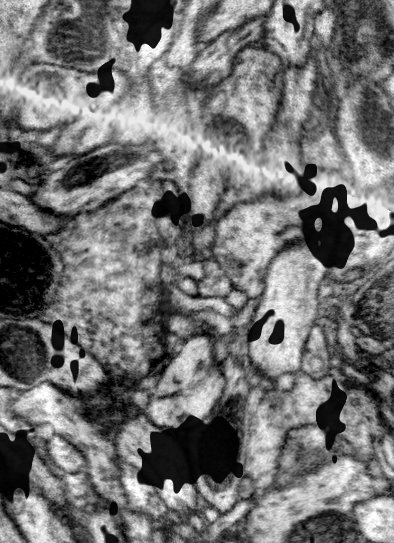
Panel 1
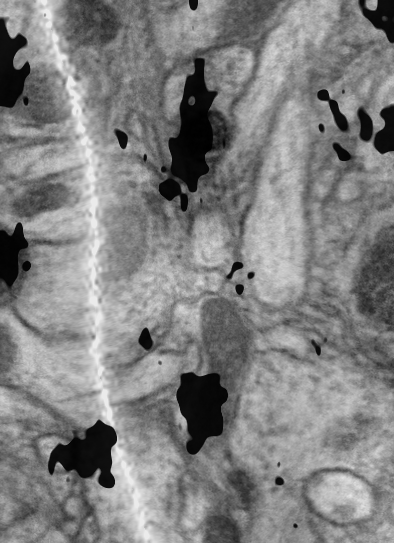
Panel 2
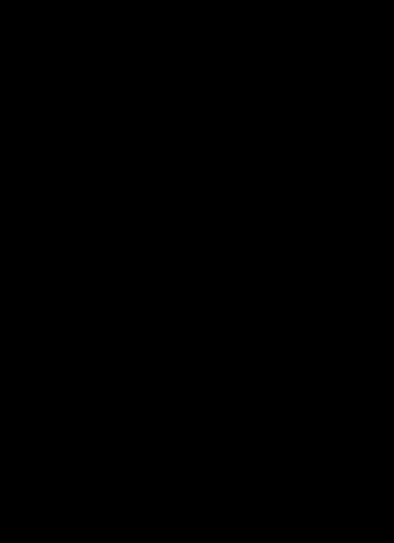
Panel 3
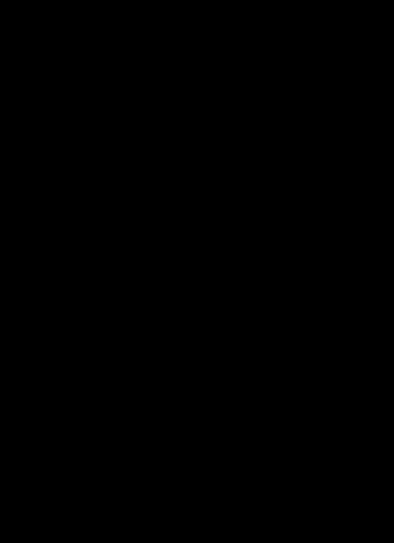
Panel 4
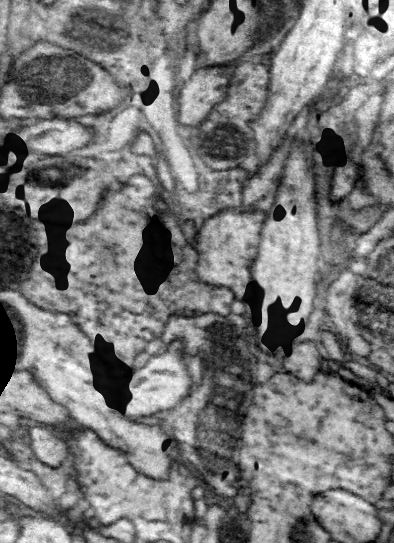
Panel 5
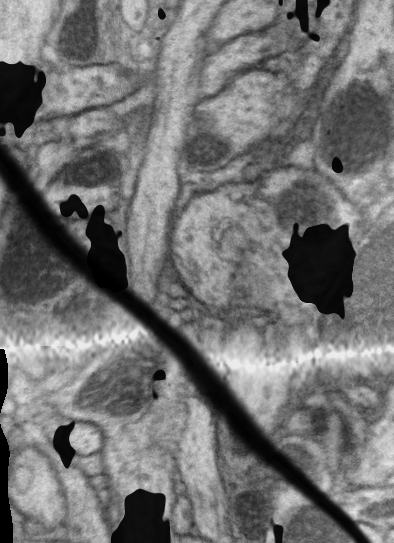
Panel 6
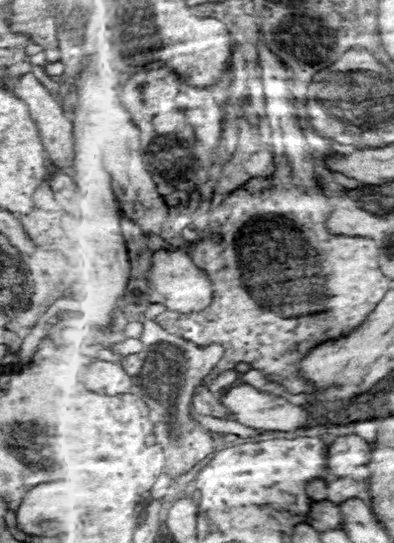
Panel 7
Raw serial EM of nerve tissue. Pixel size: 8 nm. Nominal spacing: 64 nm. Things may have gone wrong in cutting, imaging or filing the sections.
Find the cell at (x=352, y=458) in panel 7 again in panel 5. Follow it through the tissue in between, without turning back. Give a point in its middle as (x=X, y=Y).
(x=52, y=450)

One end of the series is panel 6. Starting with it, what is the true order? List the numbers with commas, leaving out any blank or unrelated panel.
6, 1, 5, 2, 7

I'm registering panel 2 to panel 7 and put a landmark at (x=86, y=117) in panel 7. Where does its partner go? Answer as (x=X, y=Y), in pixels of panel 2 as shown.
(x=304, y=106)

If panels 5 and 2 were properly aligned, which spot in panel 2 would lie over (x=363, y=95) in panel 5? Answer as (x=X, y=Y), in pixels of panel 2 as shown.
(x=363, y=68)

